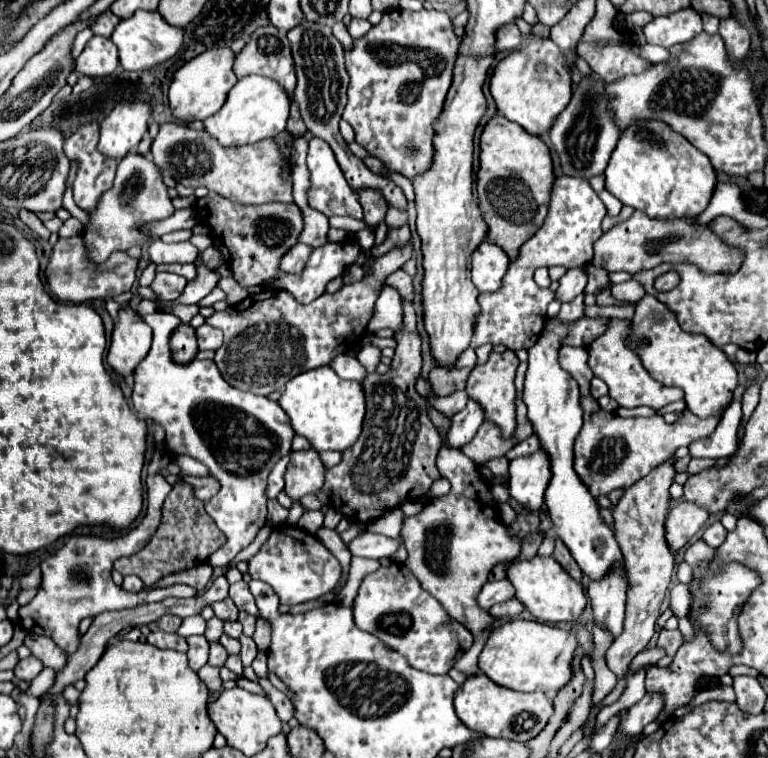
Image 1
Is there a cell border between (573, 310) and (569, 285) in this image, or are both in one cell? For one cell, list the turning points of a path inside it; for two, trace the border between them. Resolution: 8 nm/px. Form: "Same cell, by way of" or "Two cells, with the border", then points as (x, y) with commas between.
Two cells, with the border (561, 303), (569, 302), (571, 301), (571, 299), (576, 298), (577, 295), (584, 293)

